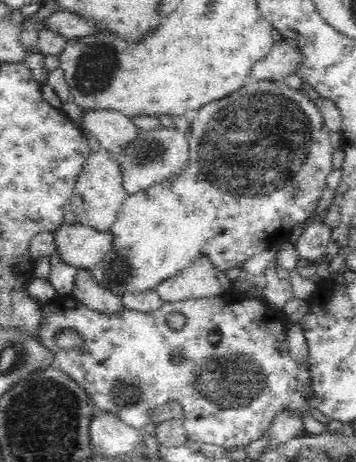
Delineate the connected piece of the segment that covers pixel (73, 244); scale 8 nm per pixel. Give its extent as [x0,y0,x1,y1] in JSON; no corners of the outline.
[53,223,110,270]

